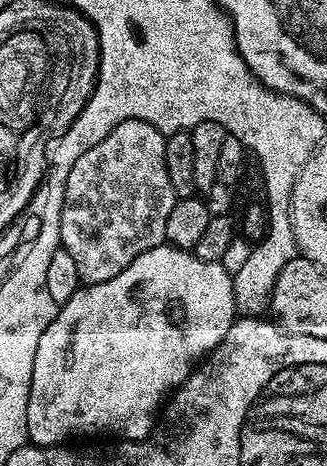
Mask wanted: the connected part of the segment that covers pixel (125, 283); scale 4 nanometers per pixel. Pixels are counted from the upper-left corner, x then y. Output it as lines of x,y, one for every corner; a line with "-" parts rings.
165,244
150,248
150,252
142,252
142,256
134,260
134,264
130,264
122,272
118,272
118,276
102,284
81,285
76,294
70,296
70,300
57,309
56,318
46,328
46,332
42,332
42,340
38,340
38,352
34,352
30,400
26,404
28,442
34,446
59,446
72,440
68,438
74,437
75,434
92,434
95,430
105,430
106,433
113,434
116,437
113,439
116,440
143,442
153,433
152,420
154,424
154,415
161,409
166,396
171,395
176,387
186,381
194,369
194,363
211,354
214,347
226,336
226,332
230,332
230,328
236,323
238,311
232,279
233,275
224,264
198,260
195,253
177,250
176,247

